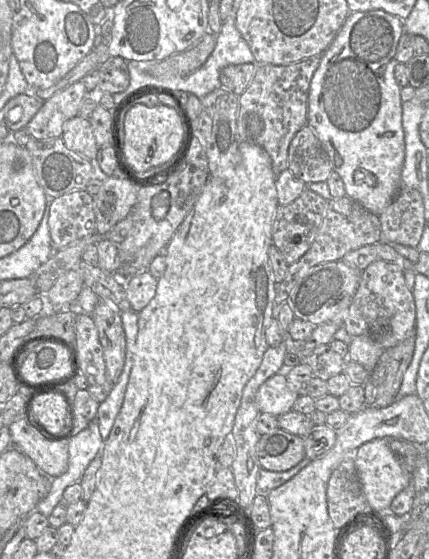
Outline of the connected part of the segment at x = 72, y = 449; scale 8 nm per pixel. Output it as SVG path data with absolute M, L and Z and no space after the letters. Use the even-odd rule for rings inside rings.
M93 420L89 425L67 439L68 442L68 469L65 473L52 479L49 493L40 500L36 510L49 516L55 506L62 500L64 490L79 482L90 462L96 457L99 450L103 450L102 439L98 423Z

